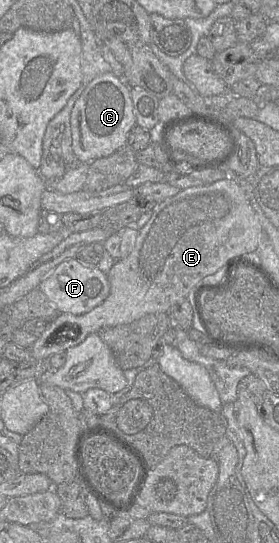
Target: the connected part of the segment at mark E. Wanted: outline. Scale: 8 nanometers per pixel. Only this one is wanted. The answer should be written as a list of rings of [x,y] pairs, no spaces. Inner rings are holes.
[[[229,176],[209,185],[190,187],[179,191],[173,197],[157,203],[148,222],[139,229],[134,248],[125,258],[117,260],[107,278],[110,285],[108,297],[91,311],[74,315],[59,313],[50,325],[31,346],[30,353],[37,361],[47,361],[56,353],[79,345],[91,333],[97,333],[103,327],[114,327],[131,323],[147,314],[168,313],[177,302],[187,300],[195,295],[198,287],[206,283],[205,277],[215,274],[230,262],[241,258],[255,256],[262,244],[262,228],[244,189],[235,176]],[[78,326],[79,335],[68,339],[69,332],[64,328]]]

